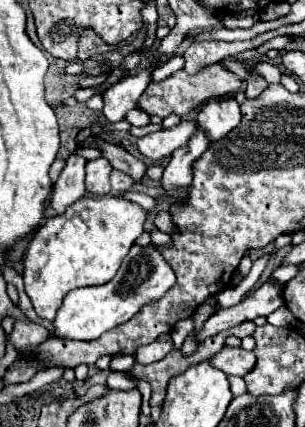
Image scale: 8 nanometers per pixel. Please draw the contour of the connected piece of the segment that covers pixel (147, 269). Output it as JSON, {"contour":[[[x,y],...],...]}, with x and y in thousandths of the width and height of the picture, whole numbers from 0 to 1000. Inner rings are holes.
{"contour":[[[436,574],[430,588],[410,597],[410,611],[397,616],[384,644],[357,663],[318,667],[318,672],[266,672],[220,686],[174,752],[174,785],[193,794],[233,794],[233,799],[325,794],[338,780],[423,752],[489,705],[515,705],[515,696],[554,681],[567,663],[574,663],[567,630],[554,630],[548,611],[528,602],[528,593],[502,574],[482,574],[482,578]]]}

